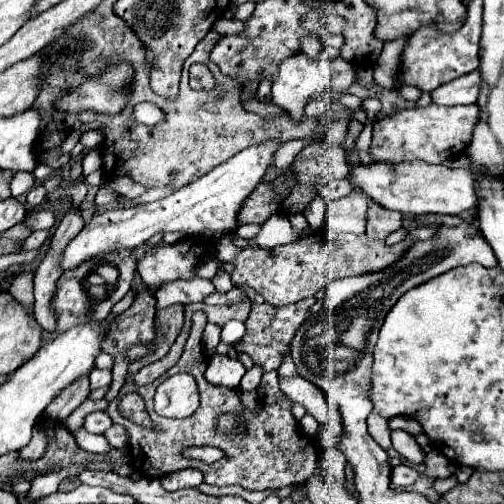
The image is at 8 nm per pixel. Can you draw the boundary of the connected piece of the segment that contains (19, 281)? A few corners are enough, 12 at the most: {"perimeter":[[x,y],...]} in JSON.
{"perimeter":[[34,275],[12,279],[9,293],[24,306],[34,307]]}

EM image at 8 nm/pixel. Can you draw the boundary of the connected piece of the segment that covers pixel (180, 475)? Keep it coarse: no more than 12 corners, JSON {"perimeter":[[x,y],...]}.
{"perimeter":[[194,468],[172,472],[160,478],[166,490],[196,488],[204,482]]}

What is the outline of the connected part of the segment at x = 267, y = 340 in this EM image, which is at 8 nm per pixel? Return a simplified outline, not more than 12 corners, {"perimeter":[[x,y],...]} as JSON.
{"perimeter":[[316,298],[252,302],[238,350],[278,370]]}

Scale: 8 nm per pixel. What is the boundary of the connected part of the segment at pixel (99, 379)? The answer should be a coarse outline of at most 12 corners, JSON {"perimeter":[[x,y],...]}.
{"perimeter":[[110,370],[90,372],[90,390],[112,382]]}

